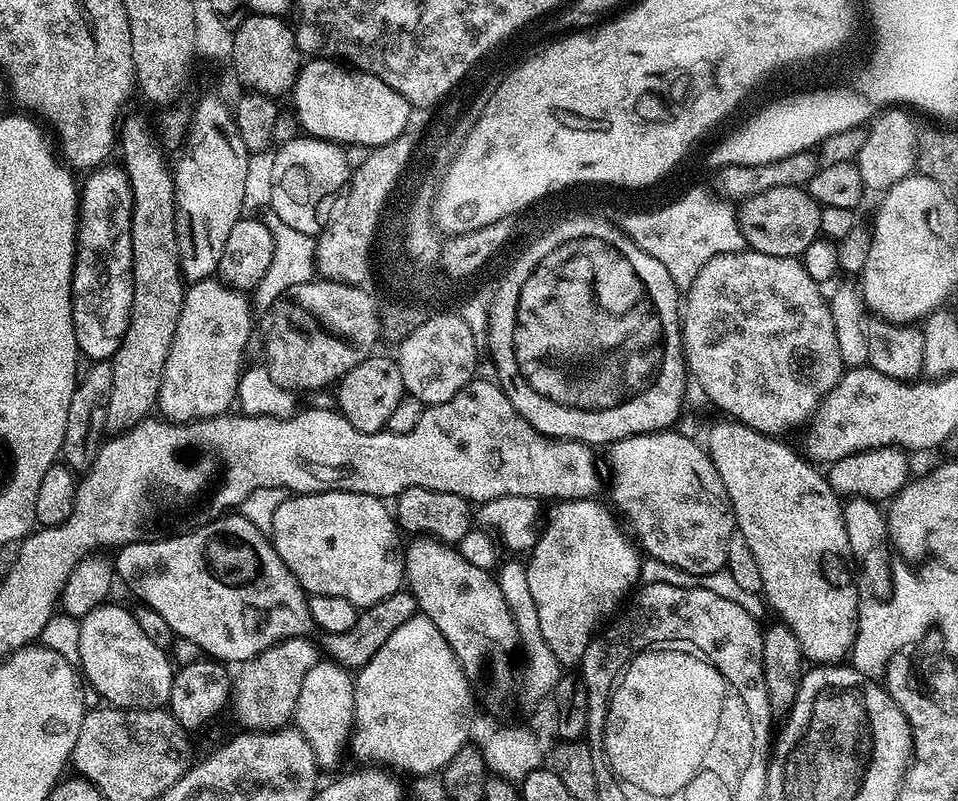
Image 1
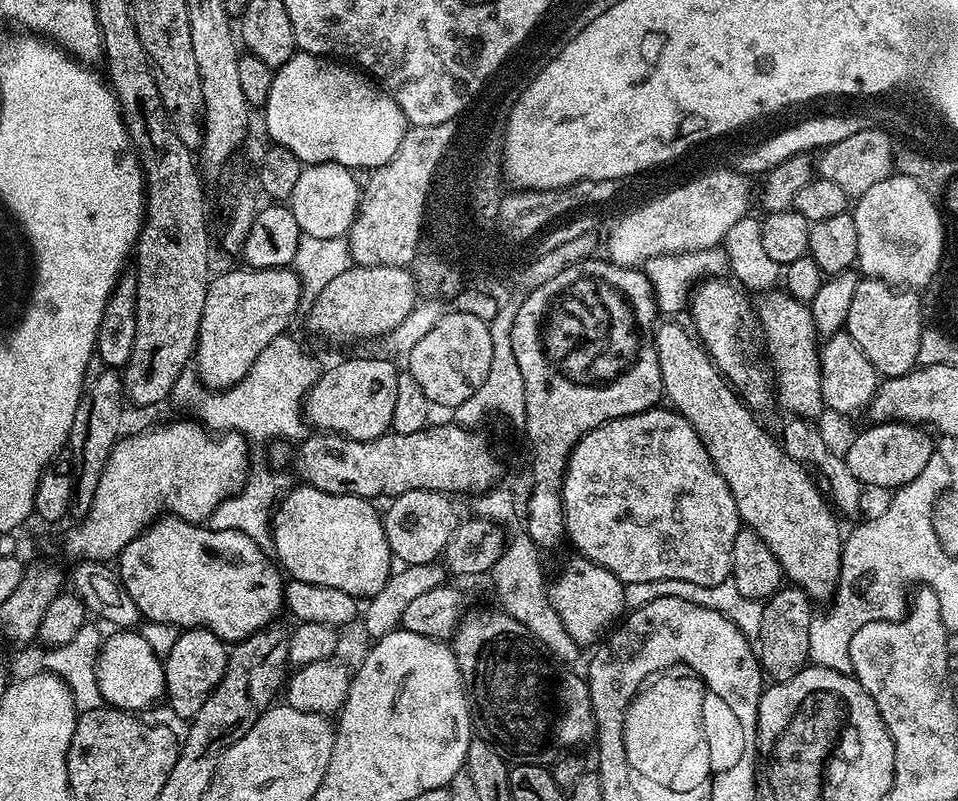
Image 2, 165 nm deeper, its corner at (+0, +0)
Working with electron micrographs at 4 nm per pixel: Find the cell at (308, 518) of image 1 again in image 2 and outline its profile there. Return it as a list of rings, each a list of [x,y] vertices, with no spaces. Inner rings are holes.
[[[296,486],[285,492],[271,514],[272,537],[279,567],[291,579],[318,586],[334,586],[334,590],[343,590],[357,598],[371,598],[378,594],[394,571],[394,557],[386,542],[381,513],[378,508],[376,512],[372,504],[375,503],[371,499],[362,496],[343,496],[311,486]]]

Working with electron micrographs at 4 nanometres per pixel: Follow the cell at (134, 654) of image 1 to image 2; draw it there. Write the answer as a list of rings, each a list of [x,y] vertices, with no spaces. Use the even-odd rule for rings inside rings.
[[[118,630],[111,633],[112,636],[105,637],[101,643],[96,659],[97,686],[101,692],[103,701],[113,708],[120,711],[142,712],[142,709],[150,707],[165,697],[165,674],[161,657],[157,656],[147,640],[136,630]]]

